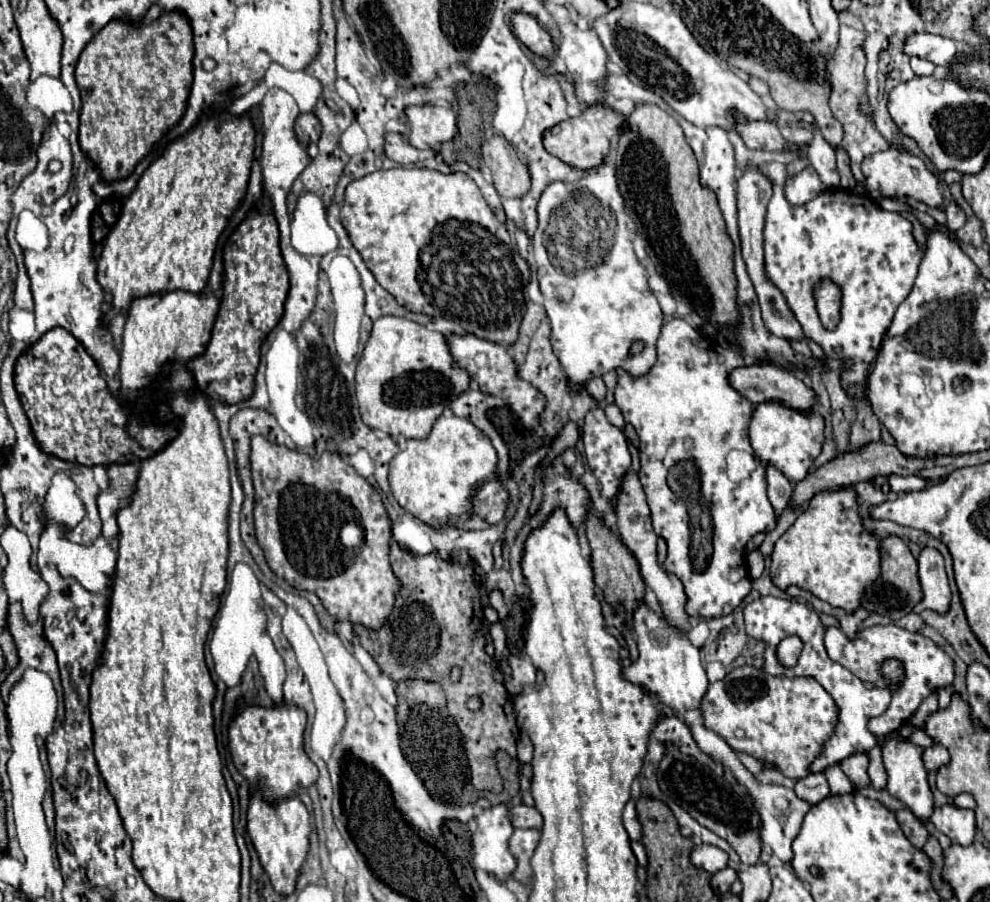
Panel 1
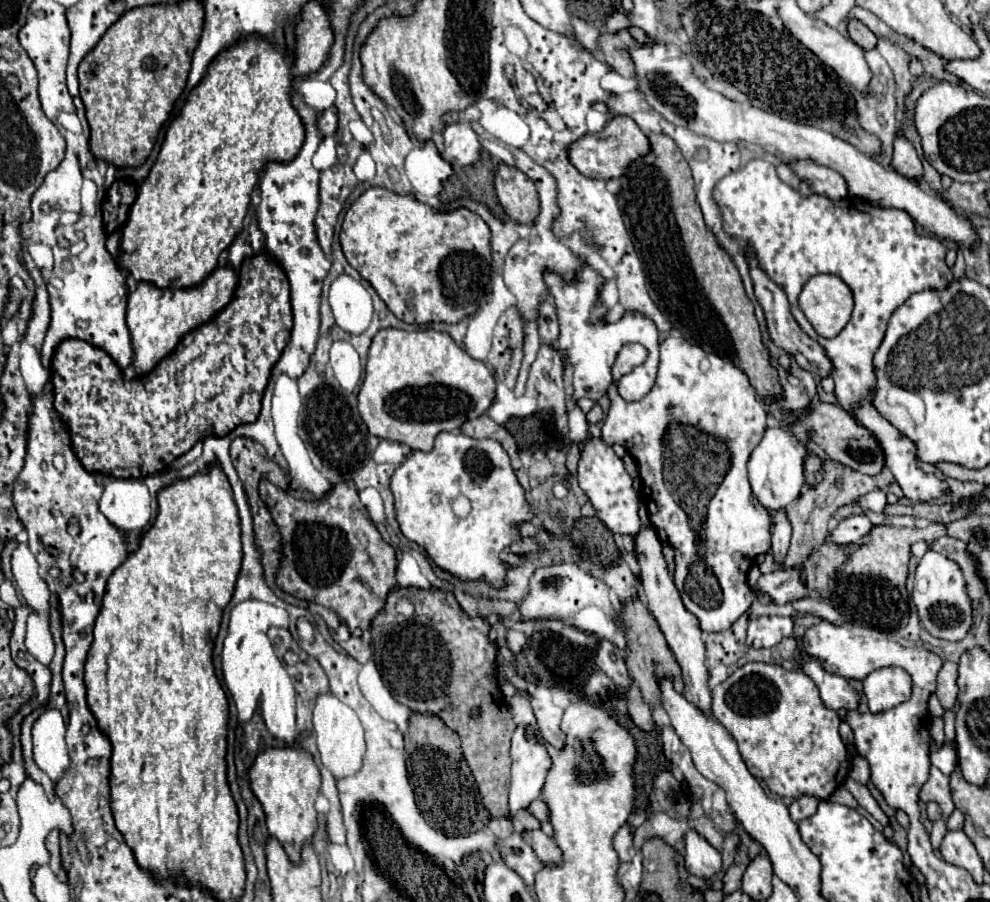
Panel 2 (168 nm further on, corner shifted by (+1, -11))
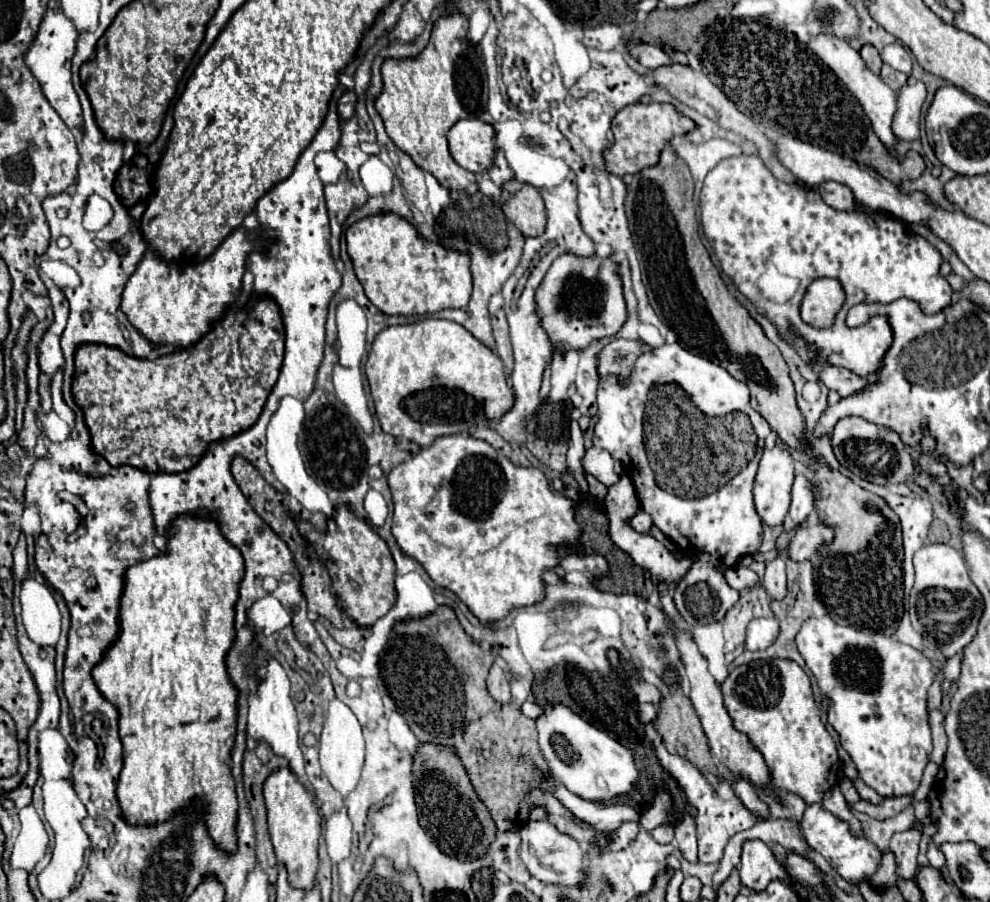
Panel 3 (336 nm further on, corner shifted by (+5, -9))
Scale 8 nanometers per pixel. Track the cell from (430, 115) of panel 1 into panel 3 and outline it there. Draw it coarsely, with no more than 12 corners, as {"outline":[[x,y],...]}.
{"outline":[[474,118],[448,132],[452,158],[486,172],[496,158],[496,132]]}

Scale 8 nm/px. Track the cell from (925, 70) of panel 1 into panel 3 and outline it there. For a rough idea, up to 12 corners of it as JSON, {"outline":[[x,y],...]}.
{"outline":[[902,44],[884,46],[880,56],[894,70],[910,74],[912,56]]}

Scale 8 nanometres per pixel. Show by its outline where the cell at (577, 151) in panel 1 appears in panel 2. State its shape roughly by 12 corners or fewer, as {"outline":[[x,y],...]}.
{"outline":[[628,116],[568,146],[588,178],[620,178],[648,152],[648,138]]}

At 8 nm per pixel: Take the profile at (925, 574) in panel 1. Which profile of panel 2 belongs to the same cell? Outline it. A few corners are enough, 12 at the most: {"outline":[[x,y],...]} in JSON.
{"outline":[[928,550],[912,600],[922,626],[958,640],[972,626],[960,568]]}

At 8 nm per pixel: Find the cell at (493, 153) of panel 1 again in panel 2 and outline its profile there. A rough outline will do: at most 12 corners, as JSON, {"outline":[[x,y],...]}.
{"outline":[[504,162],[494,188],[510,220],[532,224],[540,202],[534,182]]}

